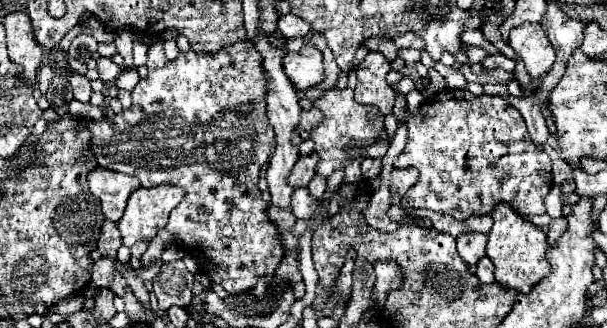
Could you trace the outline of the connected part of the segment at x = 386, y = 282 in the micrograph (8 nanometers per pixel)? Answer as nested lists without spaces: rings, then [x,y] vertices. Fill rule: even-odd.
[[[378,262],[378,264],[374,264],[374,270],[376,270],[376,284],[372,290],[372,302],[382,306],[386,292],[394,290],[402,282],[402,276],[400,276],[400,270],[394,262],[390,262],[390,264]]]

